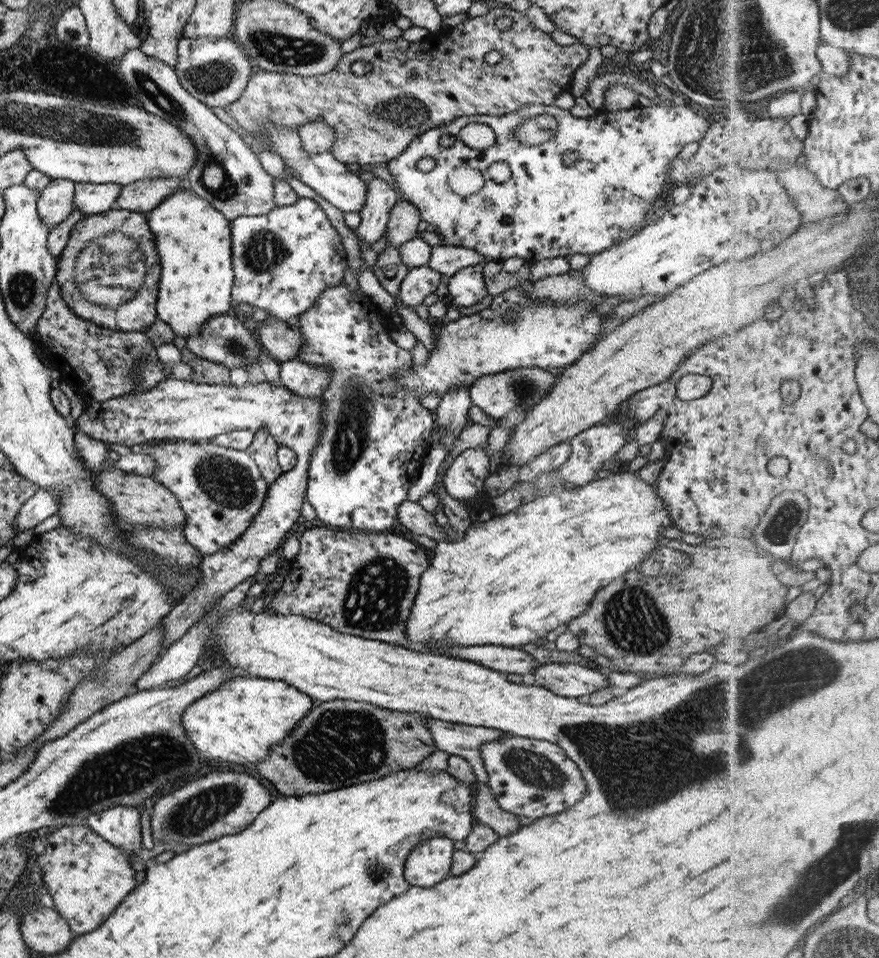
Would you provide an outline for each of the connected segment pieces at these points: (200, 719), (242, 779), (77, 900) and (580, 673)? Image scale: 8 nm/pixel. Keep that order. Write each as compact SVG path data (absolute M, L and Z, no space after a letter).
M238 674L204 694L183 711L182 727L201 756L233 764L257 764L310 711L314 700L275 679Z
M211 772L199 780L191 780L189 784L185 784L183 788L173 788L158 795L155 798L155 804L151 812L150 820L150 835L153 842L159 844L186 844L188 847L211 842L223 835L237 834L246 826L251 824L251 821L264 808L269 806L273 800L271 794L251 775L237 772Z
M85 824L50 829L44 850L31 863L39 868L54 911L76 935L91 932L133 890L134 869L128 857Z
M543 664L532 670L535 684L553 694L578 699L609 687L605 675L577 664Z

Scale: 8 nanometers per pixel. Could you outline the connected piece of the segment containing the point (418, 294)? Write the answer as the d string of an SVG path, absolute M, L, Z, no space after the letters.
M425 265L410 267L400 282L398 296L404 306L415 309L439 286L441 274Z

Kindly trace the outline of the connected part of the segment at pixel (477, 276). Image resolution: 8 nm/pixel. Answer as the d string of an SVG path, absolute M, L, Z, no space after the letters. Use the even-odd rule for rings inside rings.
M481 264L461 268L448 281L449 297L461 308L477 304L487 294Z

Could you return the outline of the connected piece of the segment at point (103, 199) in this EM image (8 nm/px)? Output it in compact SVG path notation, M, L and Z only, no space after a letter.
M75 184L73 208L84 215L99 214L114 208L114 202L120 193L120 186L106 184Z

